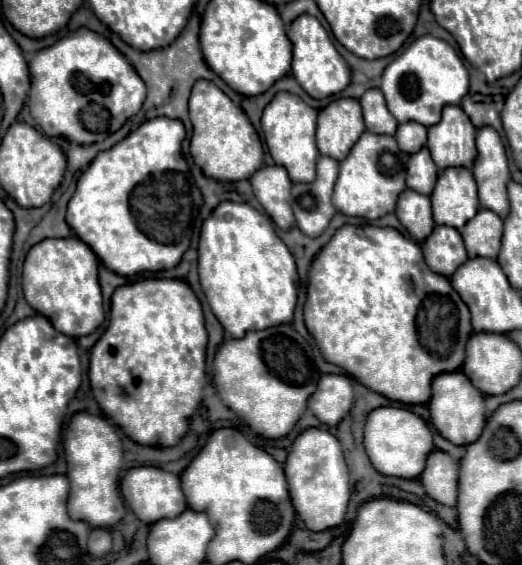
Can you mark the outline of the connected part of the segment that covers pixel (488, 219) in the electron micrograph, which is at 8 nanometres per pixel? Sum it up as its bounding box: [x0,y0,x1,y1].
[461,209,503,257]

